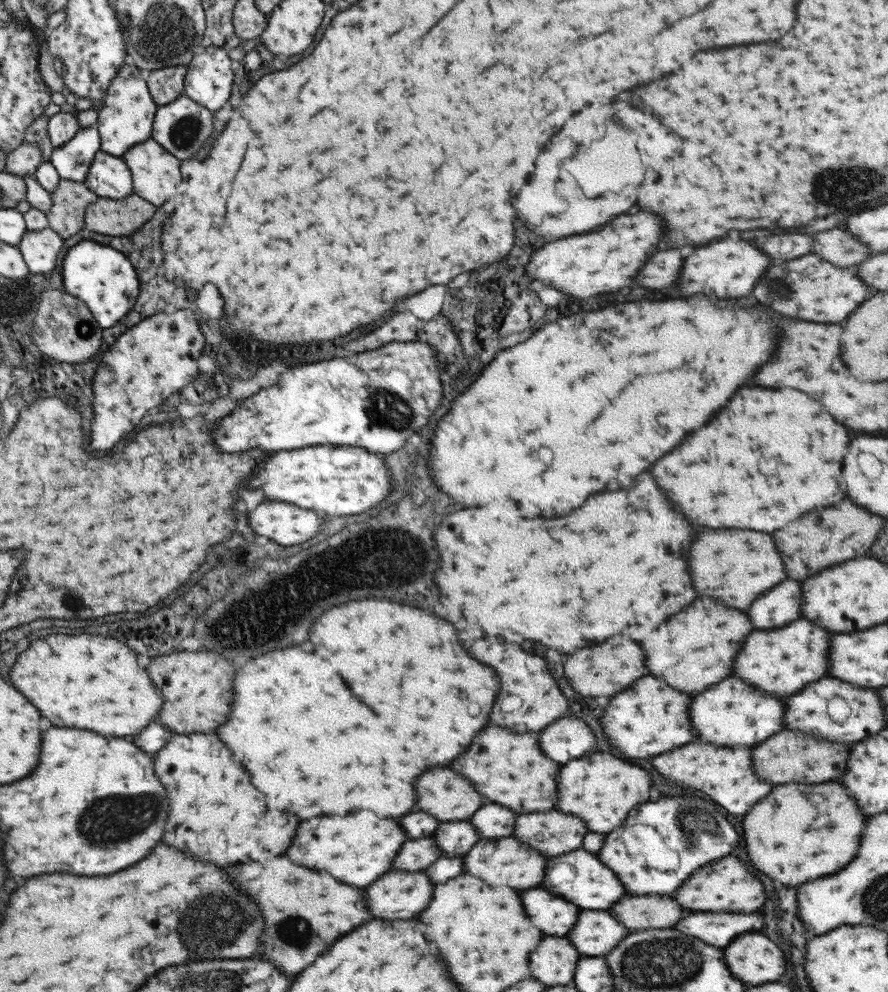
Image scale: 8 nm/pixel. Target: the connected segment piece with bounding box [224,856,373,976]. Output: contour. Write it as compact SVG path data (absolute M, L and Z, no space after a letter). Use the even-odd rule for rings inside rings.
M284 856L264 862L228 866L224 871L236 876L242 884L236 886L252 894L259 908L262 908L264 924L268 928L264 944L266 952L262 950L258 959L276 964L283 974L286 972L296 976L300 970L309 968L320 954L330 950L336 940L369 922L373 916L363 887L350 886L338 881L328 871L318 872L316 869L300 866L298 862L292 862ZM246 886L254 886L254 890Z

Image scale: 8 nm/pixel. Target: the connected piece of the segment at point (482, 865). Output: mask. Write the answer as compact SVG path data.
M516 837L481 838L472 848L462 856L464 873L478 877L490 887L508 886L524 891L540 888L546 876L546 864L550 857L546 853L534 849L532 845L518 841Z

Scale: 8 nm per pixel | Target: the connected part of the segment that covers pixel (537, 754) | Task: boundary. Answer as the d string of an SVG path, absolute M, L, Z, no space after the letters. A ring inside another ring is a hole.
M486 728L476 736L474 744L470 744L470 752L460 756L460 760L452 762L452 768L456 768L456 771L470 779L486 802L504 805L518 814L551 811L558 802L556 776L560 772L560 764L544 755L538 736L532 736L532 731L516 734L504 728Z

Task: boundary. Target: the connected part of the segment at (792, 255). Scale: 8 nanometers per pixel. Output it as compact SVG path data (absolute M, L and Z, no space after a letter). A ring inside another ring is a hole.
M808 231L772 235L766 237L764 243L756 243L756 247L762 249L772 262L789 261L811 253L814 239L810 235Z

